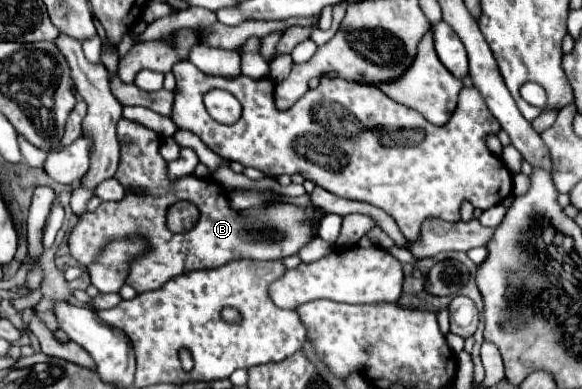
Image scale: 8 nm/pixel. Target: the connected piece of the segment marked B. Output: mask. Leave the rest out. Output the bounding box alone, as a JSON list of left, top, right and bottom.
[70,119,324,293]

